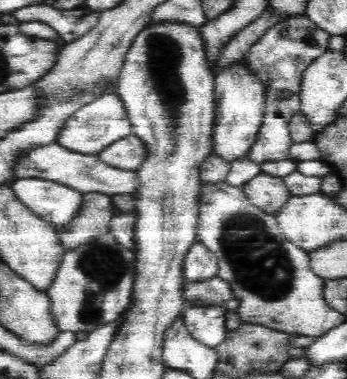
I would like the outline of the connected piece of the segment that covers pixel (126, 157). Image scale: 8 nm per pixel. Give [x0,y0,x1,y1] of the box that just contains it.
[97,137,146,170]

